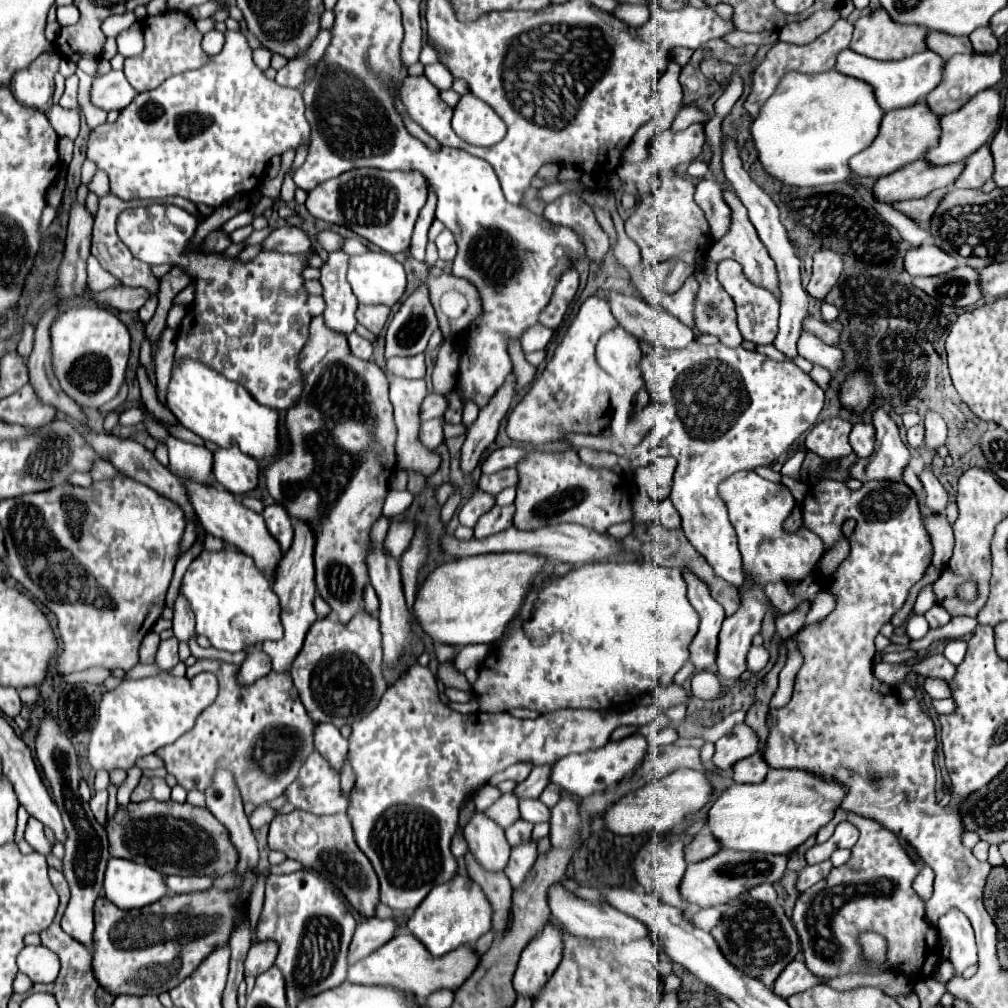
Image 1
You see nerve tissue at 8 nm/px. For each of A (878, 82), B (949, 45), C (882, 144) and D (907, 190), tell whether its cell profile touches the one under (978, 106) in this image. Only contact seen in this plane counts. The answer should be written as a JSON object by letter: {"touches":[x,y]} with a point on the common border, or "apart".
{"A":"apart","B":"apart","C":{"touches":[937,140]},"D":{"touches":[940,165]}}

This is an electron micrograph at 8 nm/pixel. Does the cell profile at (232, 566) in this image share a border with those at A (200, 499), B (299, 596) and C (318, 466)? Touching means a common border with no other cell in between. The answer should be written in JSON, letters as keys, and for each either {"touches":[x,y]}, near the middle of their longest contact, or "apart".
{"A":{"touches":[251,559]},"B":{"touches":[278,615]},"C":"apart"}

